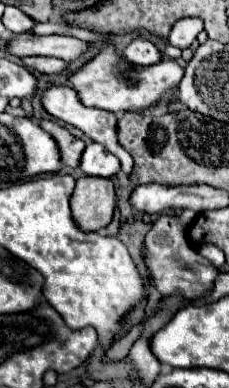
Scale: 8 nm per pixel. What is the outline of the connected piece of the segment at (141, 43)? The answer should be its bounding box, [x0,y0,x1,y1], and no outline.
[123,37,161,67]

